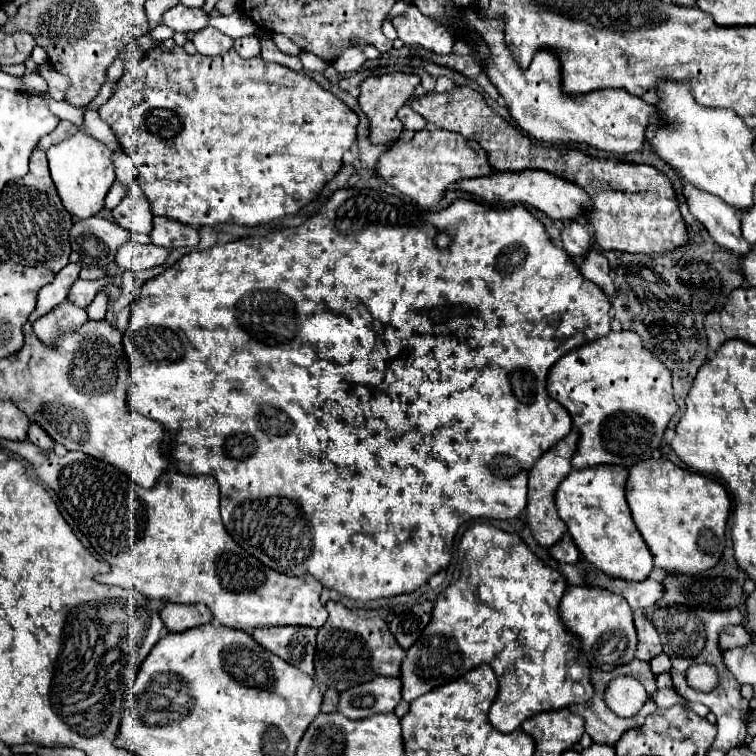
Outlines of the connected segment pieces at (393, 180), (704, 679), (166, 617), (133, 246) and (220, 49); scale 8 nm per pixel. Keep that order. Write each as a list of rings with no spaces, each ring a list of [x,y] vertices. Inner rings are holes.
[[[419,130],[411,140],[391,144],[377,162],[377,174],[389,186],[413,198],[423,208],[433,208],[443,192],[463,178],[477,178],[491,174],[487,152],[473,140],[449,130]]]
[[[693,664],[687,670],[687,684],[699,692],[711,692],[719,684],[717,668],[713,664]]]
[[[165,604],[159,614],[171,632],[185,632],[213,620],[213,614],[209,614],[205,604]]]
[[[133,238],[127,240],[119,252],[115,262],[123,268],[123,270],[133,270],[133,272],[141,272],[153,266],[159,266],[167,260],[169,250],[155,246],[155,244],[137,244]]]
[[[205,28],[205,30],[199,30],[193,38],[193,44],[197,48],[199,54],[205,54],[205,56],[217,56],[217,54],[223,54],[223,52],[229,52],[233,48],[233,38],[221,34],[219,30],[215,28]]]

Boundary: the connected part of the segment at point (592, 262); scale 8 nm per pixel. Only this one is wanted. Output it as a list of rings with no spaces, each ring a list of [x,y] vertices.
[[[589,248],[583,262],[579,264],[579,268],[581,268],[581,274],[587,280],[595,282],[605,294],[609,294],[609,296],[615,294],[615,286],[613,286],[613,280],[609,276],[609,264],[601,252],[597,252],[595,248]]]

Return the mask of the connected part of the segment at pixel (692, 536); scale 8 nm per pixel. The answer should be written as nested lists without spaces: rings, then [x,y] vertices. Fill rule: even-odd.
[[[649,458],[631,468],[627,480],[627,502],[657,568],[667,572],[699,574],[719,564],[725,550],[725,528],[731,500],[717,480],[683,470],[667,458]]]

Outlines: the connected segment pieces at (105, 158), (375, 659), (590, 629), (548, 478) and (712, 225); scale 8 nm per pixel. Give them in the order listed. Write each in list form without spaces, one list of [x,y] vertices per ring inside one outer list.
[[[47,100],[49,108],[53,114],[61,120],[71,121],[77,124],[78,133],[61,142],[55,144],[47,150],[47,160],[49,160],[49,170],[51,170],[51,178],[57,186],[57,192],[61,196],[61,202],[65,206],[65,210],[75,216],[75,218],[89,218],[95,216],[99,210],[103,210],[105,206],[105,196],[111,188],[111,184],[115,182],[115,170],[111,164],[111,150],[101,144],[99,140],[83,134],[83,113],[84,109],[71,106],[65,100],[55,102],[55,100]]]
[[[327,602],[329,618],[317,634],[317,652],[315,652],[315,678],[323,686],[333,686],[339,692],[345,692],[353,686],[373,680],[375,676],[399,676],[405,650],[397,644],[389,626],[381,618],[359,618],[347,610],[341,602]]]
[[[569,586],[561,600],[559,614],[567,628],[581,638],[583,654],[593,668],[599,666],[603,670],[613,670],[615,666],[629,664],[635,658],[637,632],[631,608],[621,594],[597,586]]]
[[[573,428],[561,442],[557,442],[557,446],[553,446],[551,450],[547,450],[537,464],[533,466],[533,470],[529,470],[529,502],[527,502],[527,522],[529,528],[535,536],[535,540],[543,546],[543,548],[551,548],[567,530],[565,522],[559,518],[557,508],[555,508],[555,490],[557,486],[563,482],[563,478],[571,472],[571,458],[577,450],[577,440],[579,440],[579,430]]]
[[[681,178],[681,182],[689,212],[707,228],[711,238],[719,246],[729,248],[739,256],[747,254],[751,250],[751,244],[741,236],[739,214],[733,212],[733,208],[729,208],[725,202],[721,202],[721,198],[697,190],[693,184],[685,182],[685,178]]]

